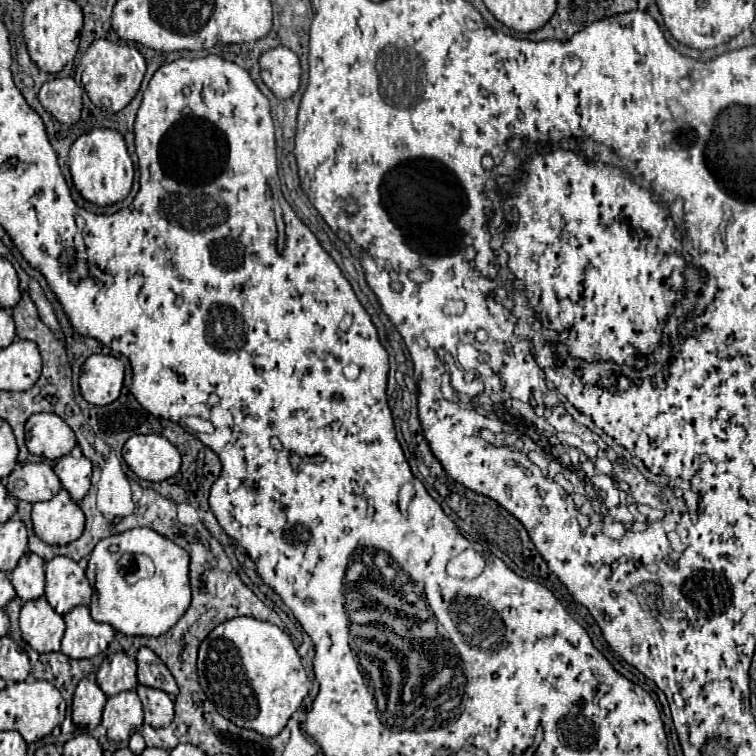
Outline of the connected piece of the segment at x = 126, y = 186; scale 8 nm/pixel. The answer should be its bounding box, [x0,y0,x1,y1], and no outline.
[68,128,134,206]

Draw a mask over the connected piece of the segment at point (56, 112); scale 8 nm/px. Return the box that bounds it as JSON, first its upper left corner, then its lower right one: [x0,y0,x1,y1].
[40,78,82,124]

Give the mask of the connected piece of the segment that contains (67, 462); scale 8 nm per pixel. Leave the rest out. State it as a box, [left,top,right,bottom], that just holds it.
[54,454,92,502]

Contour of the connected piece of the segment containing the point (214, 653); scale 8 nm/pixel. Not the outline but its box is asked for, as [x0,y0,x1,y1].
[198,616,310,738]

